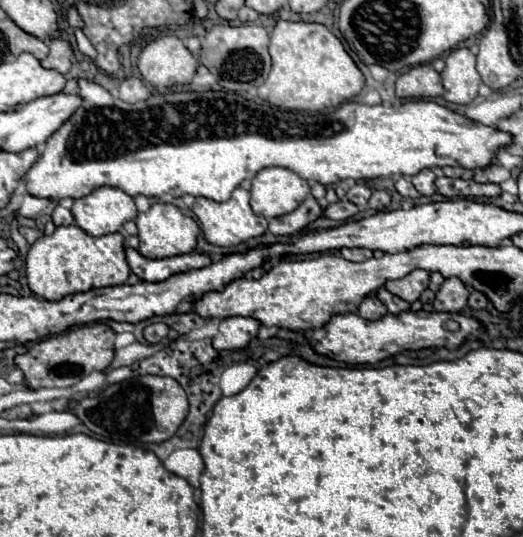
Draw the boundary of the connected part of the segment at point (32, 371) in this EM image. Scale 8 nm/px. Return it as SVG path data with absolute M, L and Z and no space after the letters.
M102 322L78 326L66 334L46 338L26 354L16 356L16 366L24 372L30 388L66 388L80 382L92 370L106 370L114 360L116 332Z

